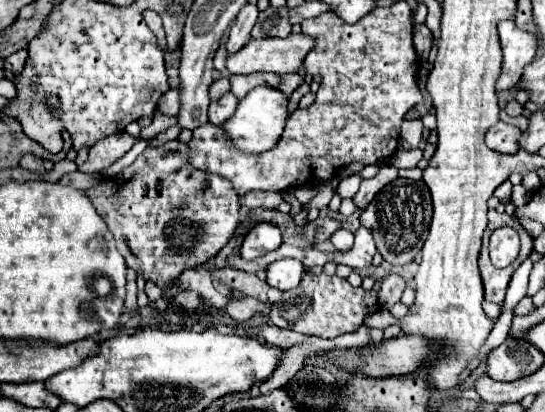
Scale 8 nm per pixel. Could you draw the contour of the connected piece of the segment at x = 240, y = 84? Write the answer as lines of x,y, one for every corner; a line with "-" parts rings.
251,73
251,75
231,75
231,91
237,99
243,99
253,87
269,85
279,89
279,75
275,73

